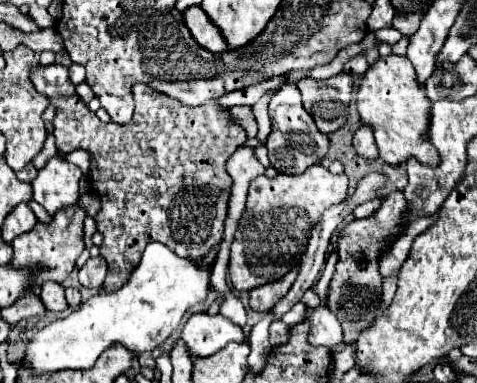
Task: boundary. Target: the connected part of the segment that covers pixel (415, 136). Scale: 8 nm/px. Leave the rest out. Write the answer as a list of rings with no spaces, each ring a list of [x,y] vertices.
[[[388,54],[380,56],[360,80],[356,90],[358,96],[358,114],[360,124],[370,126],[374,130],[376,146],[380,150],[380,158],[392,166],[406,162],[410,156],[418,158],[422,164],[436,166],[438,154],[426,142],[424,134],[428,130],[428,114],[430,114],[430,100],[420,86],[414,82],[414,68],[406,56]]]

